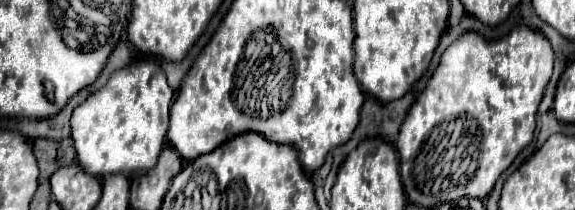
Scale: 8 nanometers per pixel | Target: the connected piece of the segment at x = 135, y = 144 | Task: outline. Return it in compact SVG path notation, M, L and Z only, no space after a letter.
M133 61L111 79L97 93L89 95L71 117L71 139L77 151L81 169L93 177L111 173L151 173L165 149L165 135L169 129L169 107L173 103L173 89L167 85L167 77L157 61Z

